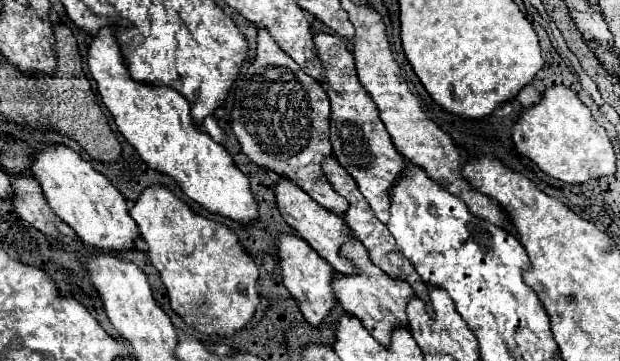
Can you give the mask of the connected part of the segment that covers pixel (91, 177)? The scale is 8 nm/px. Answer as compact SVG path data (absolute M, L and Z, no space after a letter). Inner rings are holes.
M47 146L43 152L37 154L31 170L33 176L39 180L53 212L75 230L83 244L103 252L123 252L135 248L135 242L139 240L139 228L129 216L127 200L77 152L65 146Z

